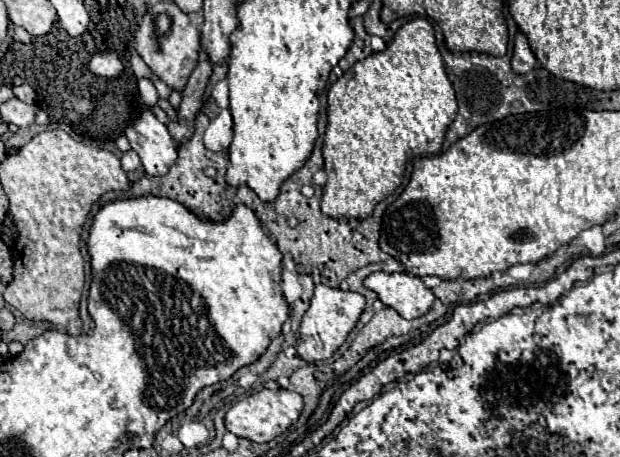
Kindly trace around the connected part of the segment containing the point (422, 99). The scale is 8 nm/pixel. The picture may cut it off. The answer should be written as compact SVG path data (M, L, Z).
M412 19L402 25L386 51L356 61L328 91L328 127L324 137L324 171L328 175L322 213L334 219L366 219L374 207L392 195L402 183L406 163L414 157L434 155L444 143L448 125L456 117L456 97L446 75L446 65L436 47L434 29L426 19Z

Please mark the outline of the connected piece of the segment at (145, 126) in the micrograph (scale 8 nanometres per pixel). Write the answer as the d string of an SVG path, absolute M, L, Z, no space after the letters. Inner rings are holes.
M144 111L140 119L126 129L126 137L132 149L138 153L146 175L166 175L176 163L176 145L166 129L152 111Z

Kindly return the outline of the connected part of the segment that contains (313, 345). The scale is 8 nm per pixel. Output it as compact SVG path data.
M316 285L312 303L298 329L298 345L296 345L298 355L308 363L330 359L332 353L346 341L348 333L354 329L364 307L366 307L366 299L360 293L332 289L328 285Z

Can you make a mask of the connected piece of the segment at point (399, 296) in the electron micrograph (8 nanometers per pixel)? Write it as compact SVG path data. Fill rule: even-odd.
M378 271L368 275L364 285L372 289L386 307L396 309L404 319L416 319L424 315L436 299L420 277L410 277L408 273Z

